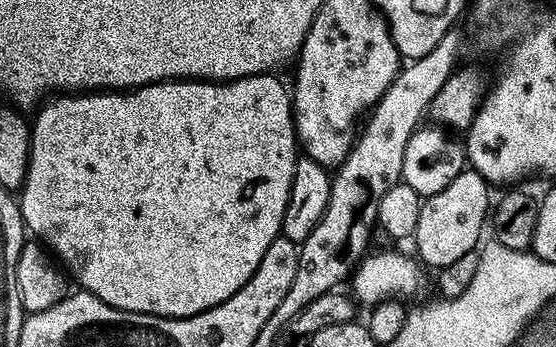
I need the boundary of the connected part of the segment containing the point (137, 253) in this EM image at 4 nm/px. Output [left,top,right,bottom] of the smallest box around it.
[21,74,297,316]

